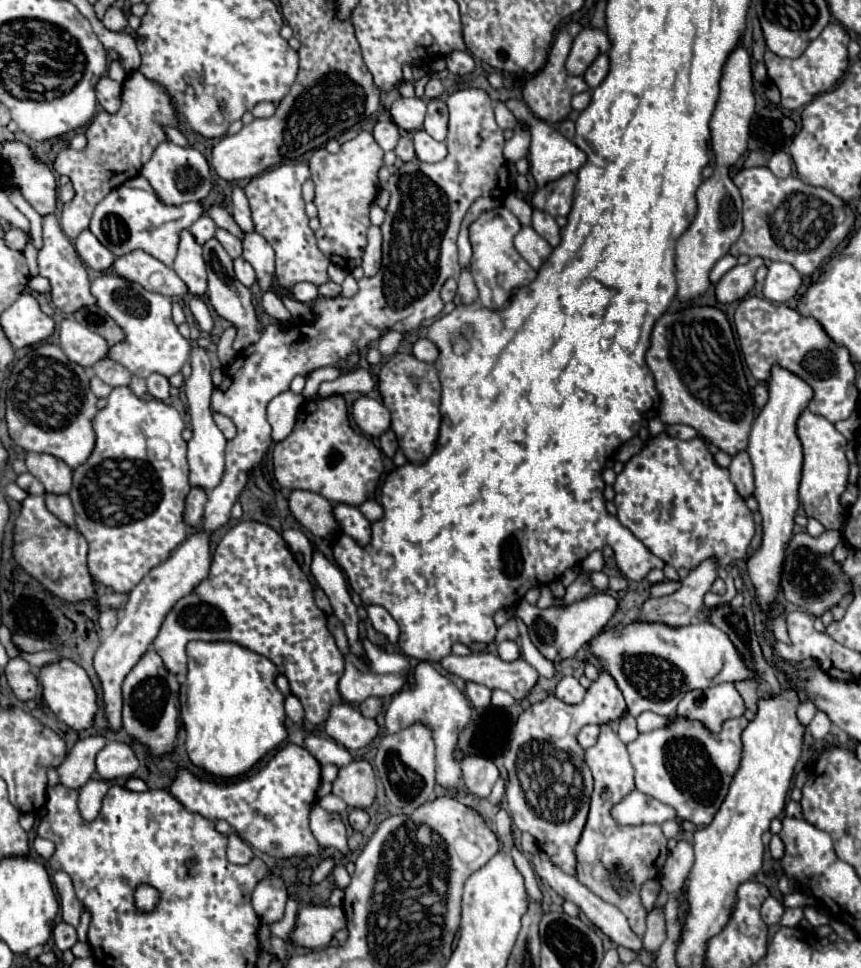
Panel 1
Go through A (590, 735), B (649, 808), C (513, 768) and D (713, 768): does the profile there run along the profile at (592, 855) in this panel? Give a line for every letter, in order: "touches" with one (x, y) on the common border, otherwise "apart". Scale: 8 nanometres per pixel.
A: touches (596, 740)
B: touches (629, 824)
C: touches (587, 811)
D: touches (632, 766)

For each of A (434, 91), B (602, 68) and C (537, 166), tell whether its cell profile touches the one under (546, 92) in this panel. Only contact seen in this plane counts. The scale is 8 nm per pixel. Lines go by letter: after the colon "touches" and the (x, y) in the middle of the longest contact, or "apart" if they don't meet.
A: apart
B: touches (586, 83)
C: touches (538, 117)

